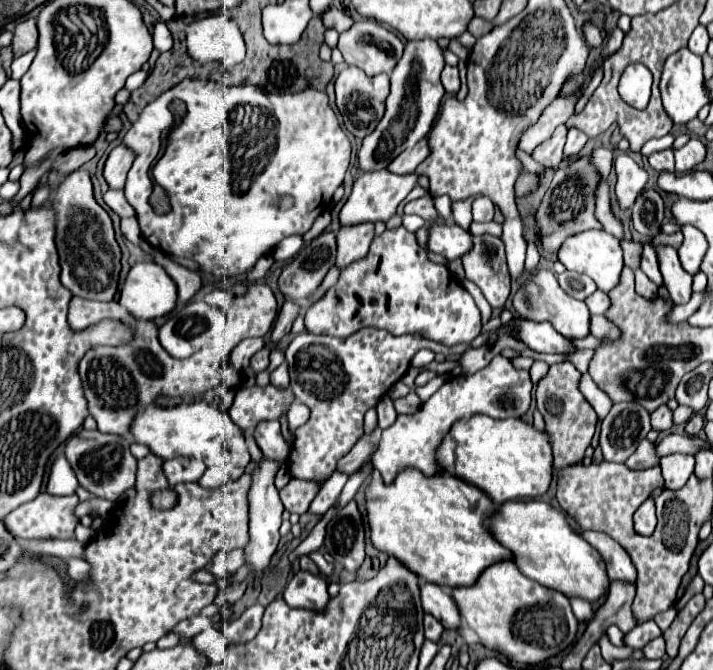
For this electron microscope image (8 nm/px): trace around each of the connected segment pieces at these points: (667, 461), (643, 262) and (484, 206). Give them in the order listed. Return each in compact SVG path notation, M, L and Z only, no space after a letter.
M668 454L660 458L664 486L668 490L680 490L694 472L694 456Z
M646 240L642 244L642 258L640 258L640 270L658 286L662 286L662 274L658 268L658 260L656 260L656 252L652 248L652 244Z
M476 198L472 204L474 222L490 222L494 216L494 204L488 198Z

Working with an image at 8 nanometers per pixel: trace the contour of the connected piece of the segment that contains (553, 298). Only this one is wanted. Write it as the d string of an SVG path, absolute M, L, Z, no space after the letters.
M536 270L528 278L522 278L520 288L512 296L512 306L518 316L532 320L532 322L550 322L556 332L560 332L564 338L584 338L590 330L590 312L584 302L568 296L552 270Z

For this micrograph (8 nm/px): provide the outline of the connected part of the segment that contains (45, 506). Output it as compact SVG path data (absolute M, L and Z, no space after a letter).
M40 492L34 500L12 510L4 522L8 528L20 528L20 538L74 538L78 518L72 510L78 496L50 496Z

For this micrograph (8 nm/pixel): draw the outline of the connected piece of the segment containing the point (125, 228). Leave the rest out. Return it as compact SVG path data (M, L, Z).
M136 216L132 218L124 218L122 220L122 234L128 242L132 244L140 244L142 242L142 236L140 236L140 228L138 228L138 222L136 222Z

